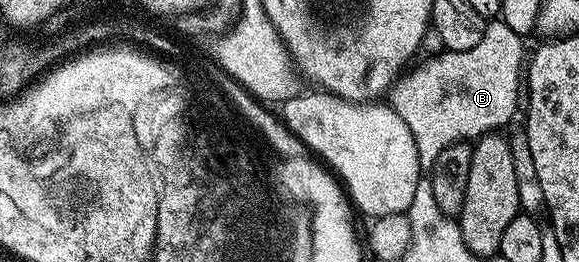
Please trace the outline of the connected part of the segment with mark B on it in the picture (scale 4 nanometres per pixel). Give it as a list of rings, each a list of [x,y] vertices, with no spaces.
[[[500,20],[488,23],[483,32],[483,40],[479,40],[477,48],[467,48],[463,52],[445,50],[438,58],[425,62],[423,71],[429,74],[425,78],[419,72],[413,75],[397,92],[394,109],[402,120],[411,128],[411,136],[415,136],[415,148],[419,152],[419,164],[422,171],[432,171],[444,158],[446,151],[454,149],[458,144],[476,140],[483,134],[500,131],[517,114],[517,105],[523,102],[523,67],[527,62],[527,50],[522,35],[511,32],[507,24]]]

